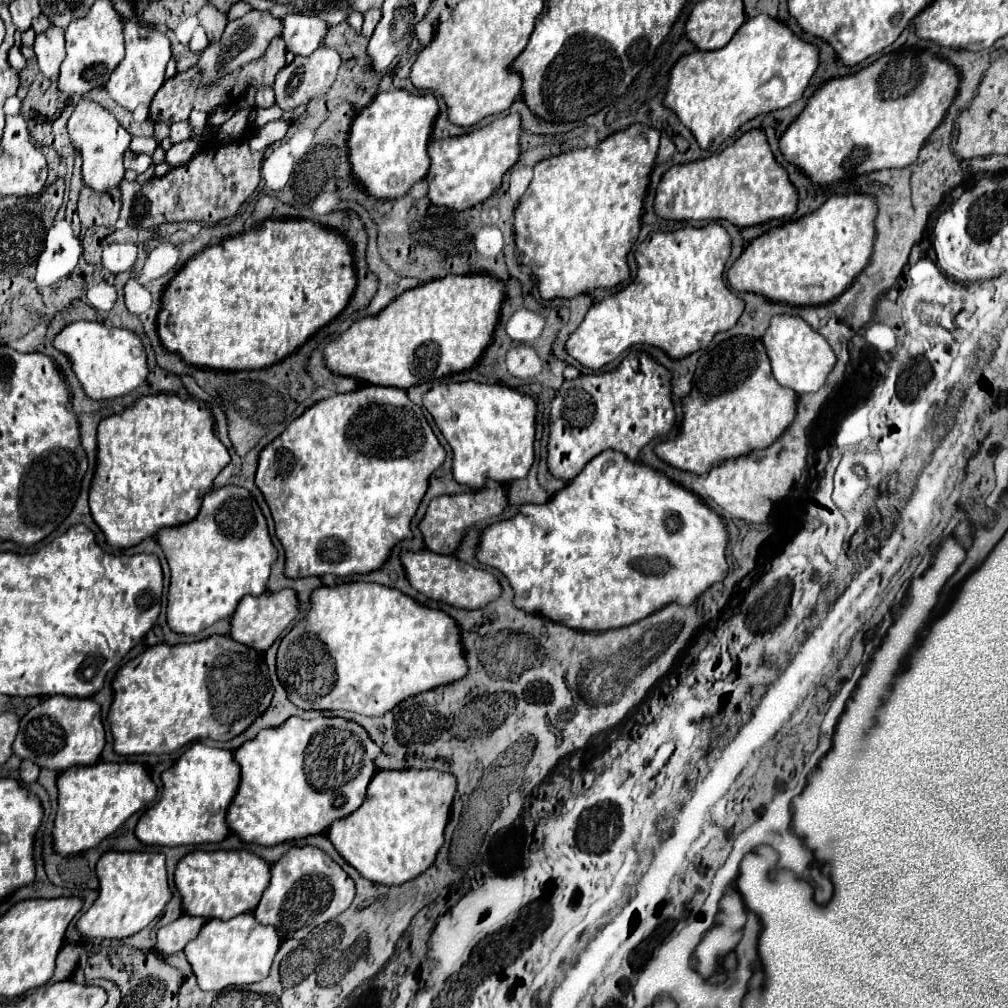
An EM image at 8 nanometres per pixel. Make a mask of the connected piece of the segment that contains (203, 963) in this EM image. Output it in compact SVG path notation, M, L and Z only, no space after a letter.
M239 914L231 920L207 920L199 936L185 946L187 962L197 976L201 990L223 990L227 986L243 986L263 980L269 974L273 956L279 950L279 936L275 928L257 924L253 914Z

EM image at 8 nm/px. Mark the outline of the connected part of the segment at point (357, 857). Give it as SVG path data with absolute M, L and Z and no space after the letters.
M377 770L367 788L367 800L353 814L333 822L327 830L331 844L341 852L347 864L353 864L361 876L375 884L399 886L423 874L443 846L443 830L449 820L451 802L455 796L455 778L439 770Z

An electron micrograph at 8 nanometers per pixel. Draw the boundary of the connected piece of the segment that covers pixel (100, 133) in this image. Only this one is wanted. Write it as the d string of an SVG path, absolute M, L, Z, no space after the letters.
M81 100L69 118L69 138L75 144L77 152L83 156L83 182L95 192L105 192L113 186L119 186L125 166L123 156L129 150L131 134L115 120L111 112L91 100Z

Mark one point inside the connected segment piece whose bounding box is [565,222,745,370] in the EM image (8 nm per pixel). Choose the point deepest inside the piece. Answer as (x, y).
(678, 301)

